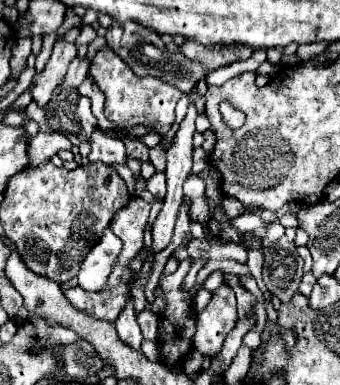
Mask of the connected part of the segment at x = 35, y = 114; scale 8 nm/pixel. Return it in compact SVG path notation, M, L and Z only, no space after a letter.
M33 101L26 107L25 114L28 118L33 119L38 123L40 131L46 133L54 132L46 123L47 116L43 108L38 107Z

